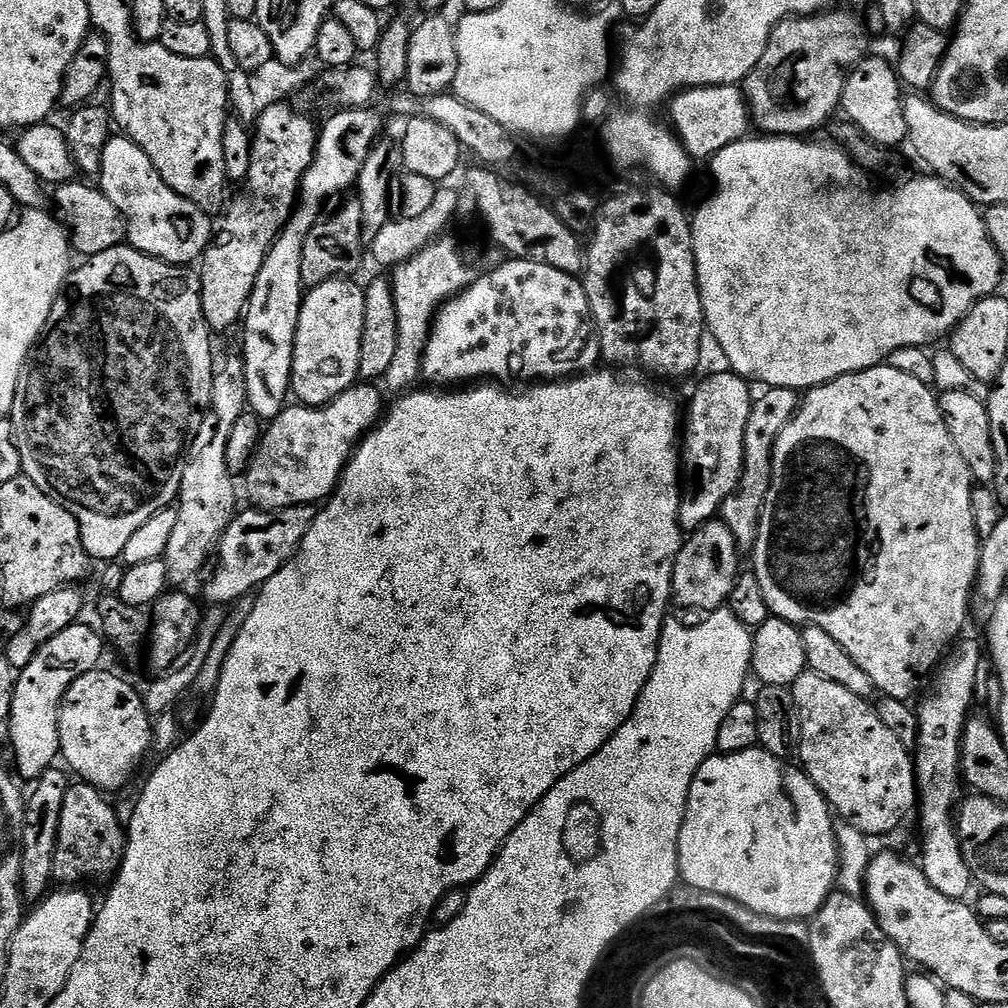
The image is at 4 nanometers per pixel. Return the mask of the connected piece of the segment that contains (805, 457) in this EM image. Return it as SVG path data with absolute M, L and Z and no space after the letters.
M877 366L851 372L817 388L807 389L799 410L792 415L792 421L782 430L782 434L778 434L778 442L772 451L770 494L766 494L764 499L758 538L751 553L751 567L758 578L758 586L762 586L769 613L775 619L797 626L822 626L822 630L826 630L826 634L830 634L830 638L834 638L834 642L838 642L838 646L842 646L842 650L854 658L856 665L866 670L877 693L895 700L911 701L911 696L915 697L921 691L920 679L924 675L927 677L941 663L952 645L957 643L961 635L959 632L968 620L968 603L974 600L982 537L975 530L971 510L973 487L972 471L966 462L962 462L962 454L958 454L958 446L954 446L954 438L950 438L944 415L940 413L937 393L929 385L902 370Z

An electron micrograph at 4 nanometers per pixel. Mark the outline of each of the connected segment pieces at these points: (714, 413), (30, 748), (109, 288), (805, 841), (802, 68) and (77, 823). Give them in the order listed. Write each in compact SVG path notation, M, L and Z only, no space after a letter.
M731 370L723 371L706 377L697 386L696 393L688 404L688 412L686 408L686 415L682 420L682 468L686 473L687 488L686 495L680 502L680 526L688 534L695 532L709 520L717 519L720 507L738 486L744 465L744 439L754 399L753 385Z
M77 622L66 630L62 630L62 634L54 634L54 638L50 638L50 642L46 642L38 650L38 654L34 654L30 666L20 669L18 686L14 690L14 706L10 719L6 721L6 728L8 728L8 740L12 743L13 750L16 751L17 769L15 768L15 771L18 776L18 771L20 771L21 781L35 782L47 768L57 763L60 756L60 707L62 702L70 686L74 686L74 682L82 678L82 674L97 671L101 667L100 659L104 656L106 641L93 625L92 629L90 625L84 623Z
M127 243L110 250L102 250L102 254L87 257L83 263L81 268L79 265L69 272L64 291L54 302L40 339L32 347L32 353L24 363L24 369L18 378L18 390L14 394L10 419L22 458L23 475L29 476L34 486L38 486L38 490L54 498L54 502L61 504L78 522L82 546L93 561L116 562L123 557L126 542L130 542L130 537L138 531L138 526L142 526L142 522L146 522L146 518L150 518L150 514L158 514L158 510L177 503L184 465L189 459L190 449L204 421L204 413L212 406L214 333L208 327L202 310L199 275L191 267L156 260Z
M759 746L750 750L742 750L741 752L713 754L708 757L706 762L702 762L698 774L694 774L694 778L690 782L690 794L686 802L686 814L684 815L682 830L678 838L678 846L676 847L678 850L678 862L680 863L679 879L683 883L685 880L690 886L689 889L718 894L726 898L734 898L738 902L742 902L742 906L750 906L750 910L754 910L758 914L766 914L770 918L802 921L807 921L809 918L815 916L816 911L824 905L824 901L832 895L834 889L837 887L836 876L840 868L834 813L828 807L828 802L824 799L824 795L814 786L811 778L797 767L795 763L793 763L794 765L788 763L792 762L770 754Z
M839 6L833 7L831 10L825 10L823 12L813 12L807 16L793 16L782 23L777 24L772 29L770 38L766 42L766 50L762 50L762 58L758 58L758 66L754 66L754 70L750 70L748 77L742 81L742 91L744 93L744 99L748 102L748 111L750 113L750 120L753 125L756 124L761 128L761 133L764 136L798 136L803 137L805 134L812 134L815 128L823 126L824 122L840 108L840 99L844 93L844 87L848 81L848 73L865 59L869 55L870 49L868 49L868 35L870 35L870 29L863 19L860 20L852 12L843 12Z
M76 782L71 785L70 803L67 805L66 814L61 816L58 826L58 838L54 850L54 870L52 871L53 881L64 886L80 886L85 883L83 880L100 880L103 876L112 878L120 871L120 866L124 862L126 828L122 823L122 816L120 820L119 814L112 809L112 804L107 799L111 800L101 789L92 784Z

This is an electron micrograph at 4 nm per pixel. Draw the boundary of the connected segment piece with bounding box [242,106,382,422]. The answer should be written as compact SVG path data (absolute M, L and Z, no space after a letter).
M375 107L345 108L336 110L318 132L316 143L316 157L304 172L304 180L300 184L298 203L293 207L292 216L284 223L283 230L272 243L268 251L266 262L262 262L262 270L258 270L252 297L248 299L248 311L244 313L242 329L244 328L244 381L248 391L247 407L261 421L271 422L275 416L283 412L290 400L292 391L292 363L294 362L294 346L296 345L296 327L300 311L304 305L306 295L306 273L302 270L302 252L306 250L306 240L316 225L320 223L324 212L324 200L332 200L343 192L352 192L355 189L362 166L366 166L366 158L370 158L370 150L377 140L381 139L380 116L375 112Z

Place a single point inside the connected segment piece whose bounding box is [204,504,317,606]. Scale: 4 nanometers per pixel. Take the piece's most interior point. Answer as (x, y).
(257, 544)

